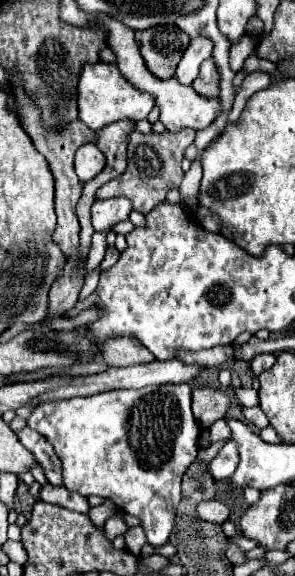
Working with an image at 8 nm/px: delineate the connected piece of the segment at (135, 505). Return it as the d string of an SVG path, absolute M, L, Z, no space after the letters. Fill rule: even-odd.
M161 384L141 390L111 390L93 396L41 402L31 412L27 426L53 444L63 462L63 482L67 490L107 498L123 512L141 518L147 544L157 548L169 540L173 516L181 500L181 476L197 456L199 426L191 412L191 392L189 384Z

